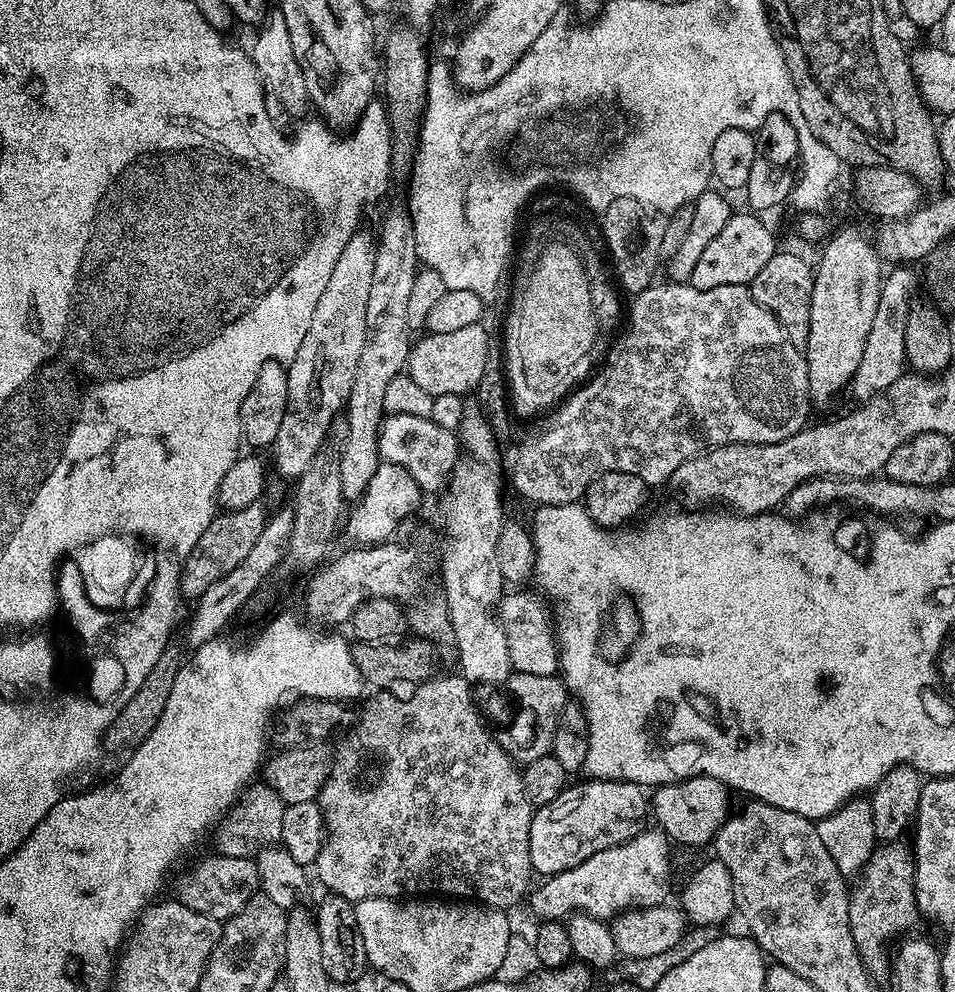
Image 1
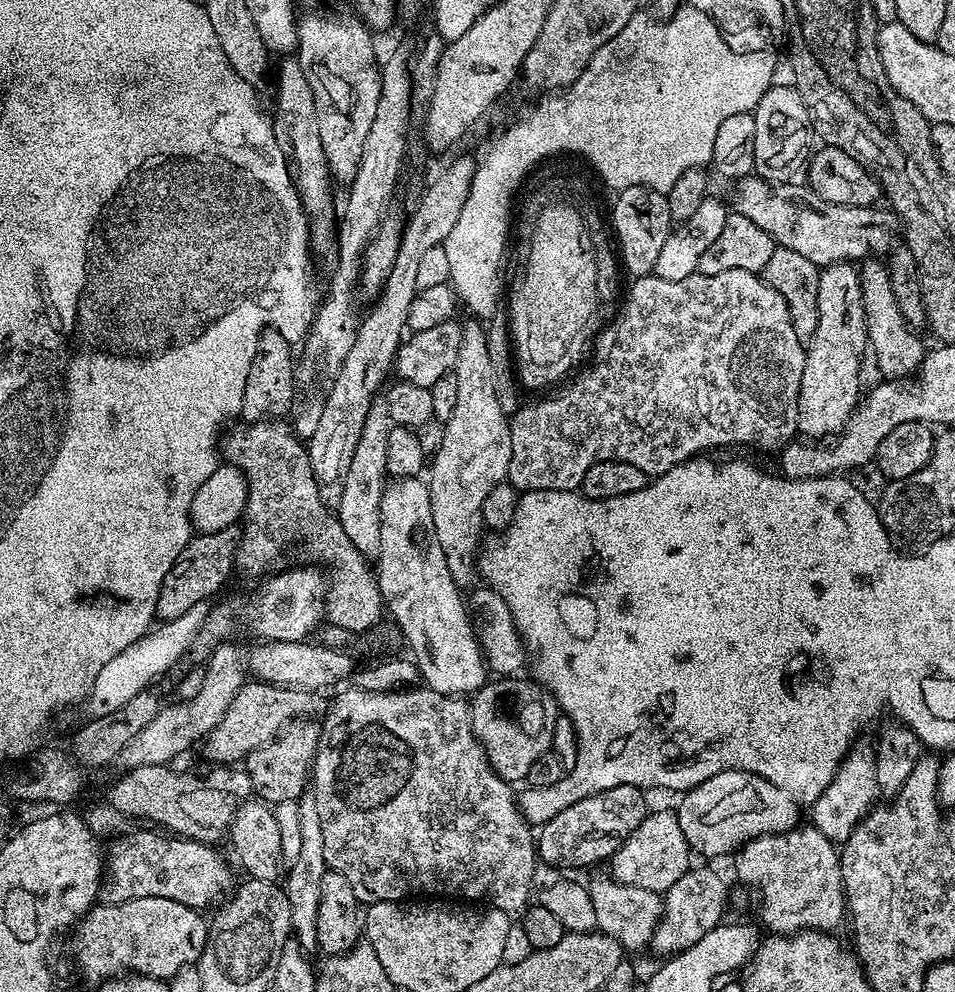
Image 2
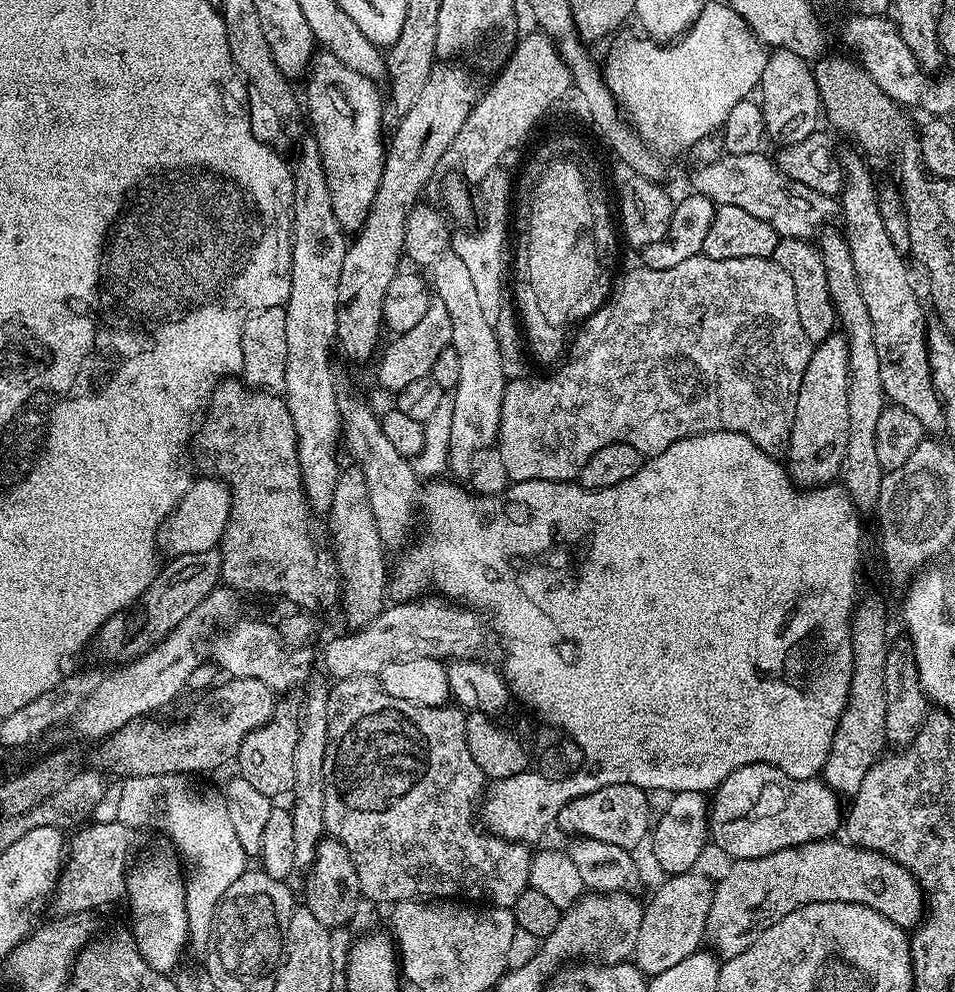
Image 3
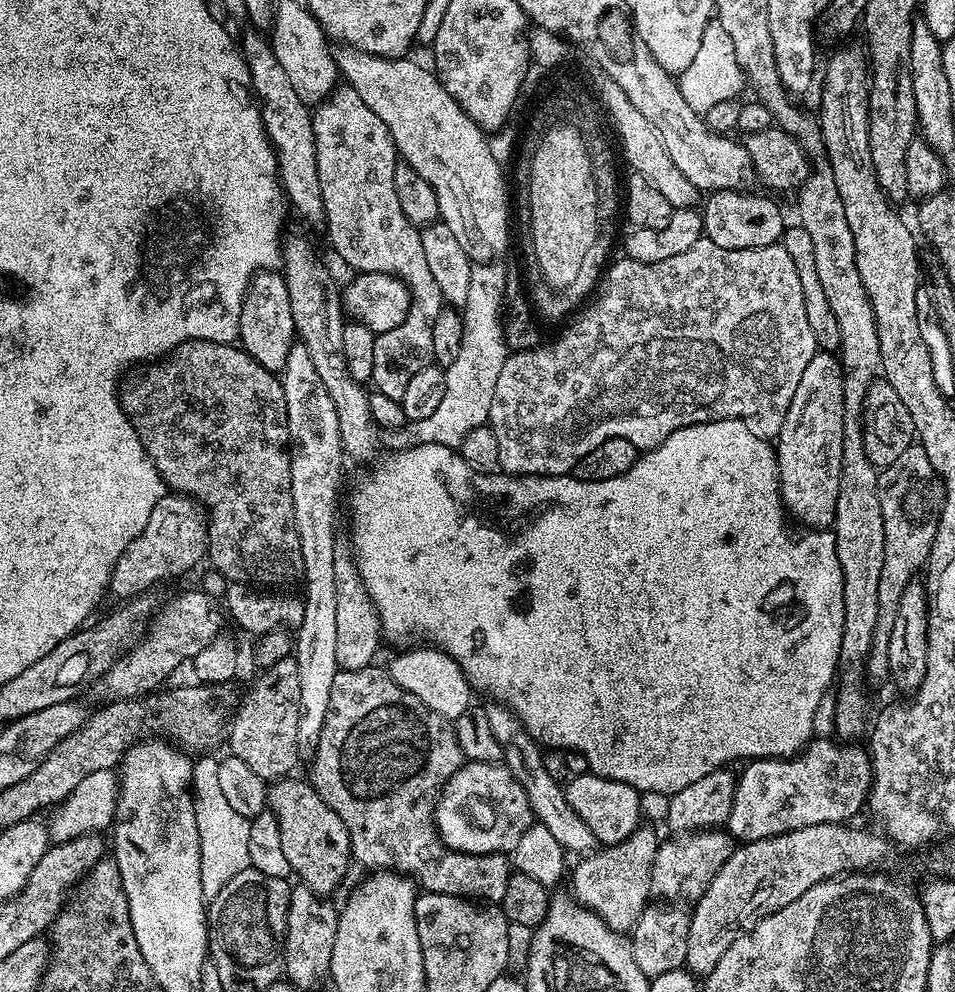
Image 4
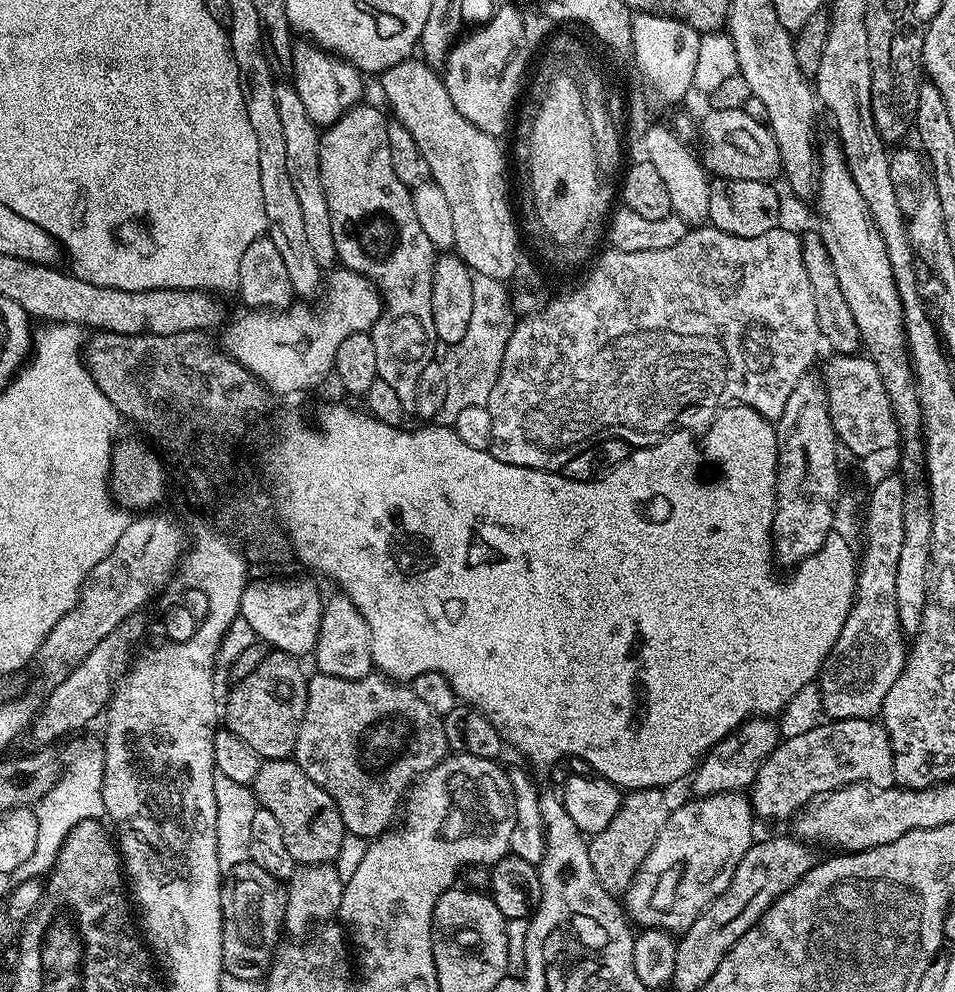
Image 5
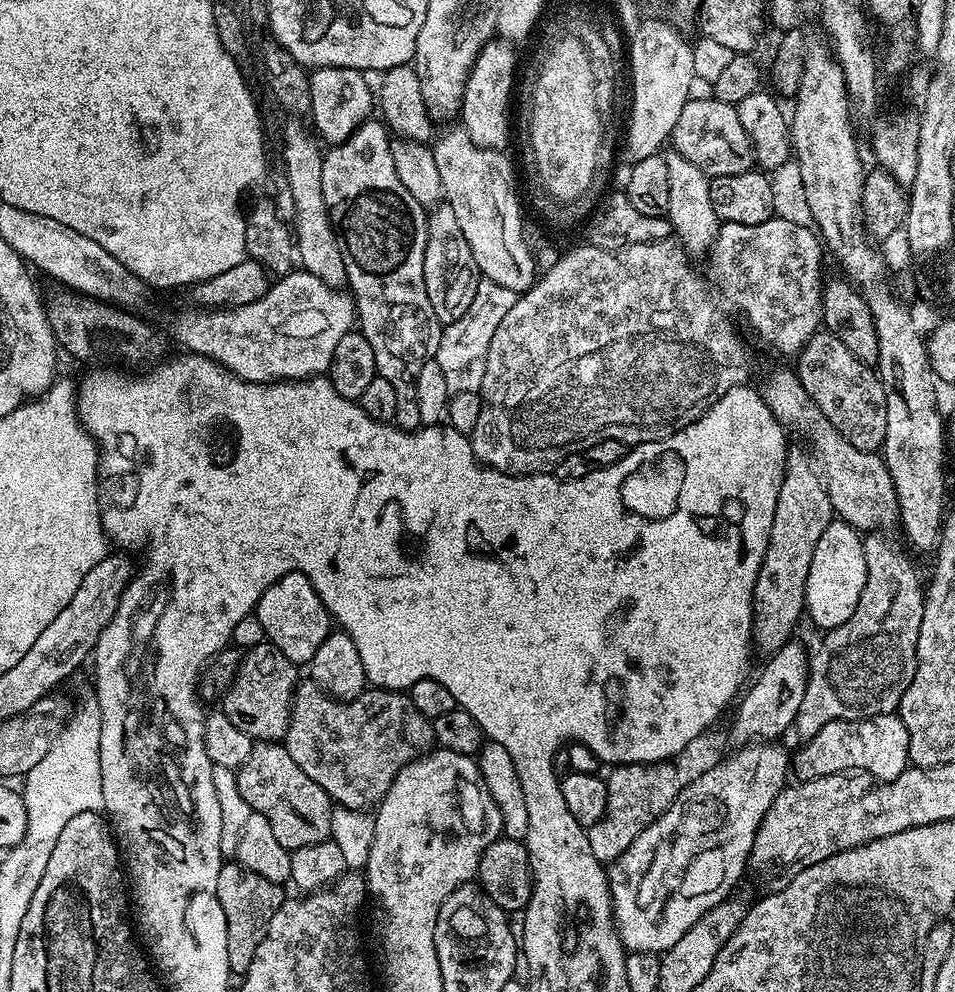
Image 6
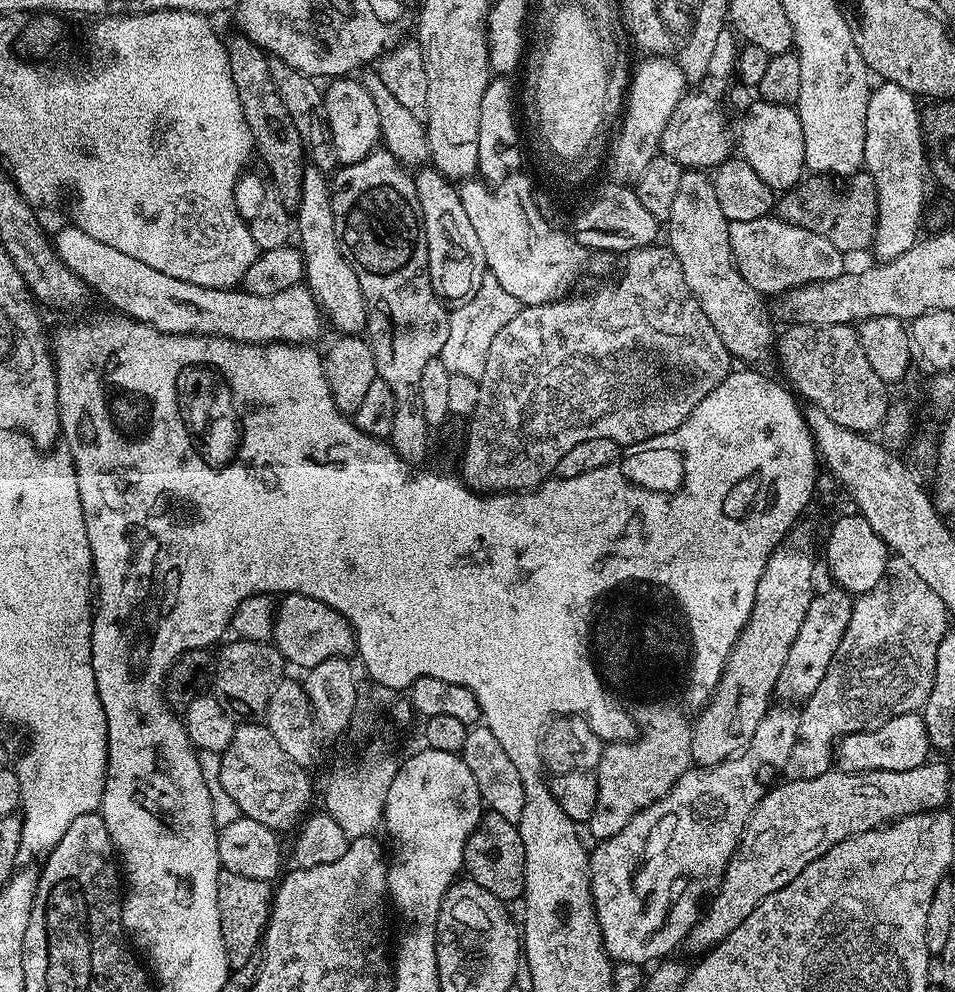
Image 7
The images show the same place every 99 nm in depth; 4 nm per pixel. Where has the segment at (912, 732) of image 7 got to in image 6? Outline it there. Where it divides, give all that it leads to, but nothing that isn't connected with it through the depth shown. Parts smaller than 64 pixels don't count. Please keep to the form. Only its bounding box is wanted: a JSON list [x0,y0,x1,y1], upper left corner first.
[790,715,910,781]

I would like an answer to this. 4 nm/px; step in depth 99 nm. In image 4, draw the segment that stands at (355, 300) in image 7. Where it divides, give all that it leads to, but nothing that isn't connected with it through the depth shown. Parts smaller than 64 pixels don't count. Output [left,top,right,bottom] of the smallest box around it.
[242,30,324,224]

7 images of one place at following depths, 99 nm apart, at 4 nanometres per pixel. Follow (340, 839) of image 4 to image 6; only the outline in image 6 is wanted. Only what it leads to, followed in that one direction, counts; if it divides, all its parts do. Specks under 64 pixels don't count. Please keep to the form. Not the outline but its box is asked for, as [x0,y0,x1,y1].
[235,742,334,850]

